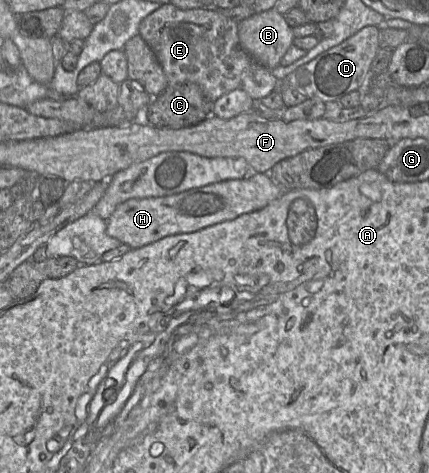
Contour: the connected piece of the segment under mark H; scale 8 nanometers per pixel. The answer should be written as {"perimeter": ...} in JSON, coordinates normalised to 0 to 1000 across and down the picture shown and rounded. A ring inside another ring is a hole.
{"perimeter":[[[583,366],[564,378],[506,385],[396,414],[308,419],[273,436],[247,467],[247,493],[317,526],[389,499],[457,490],[606,444],[648,421],[660,406],[629,368]]]}

